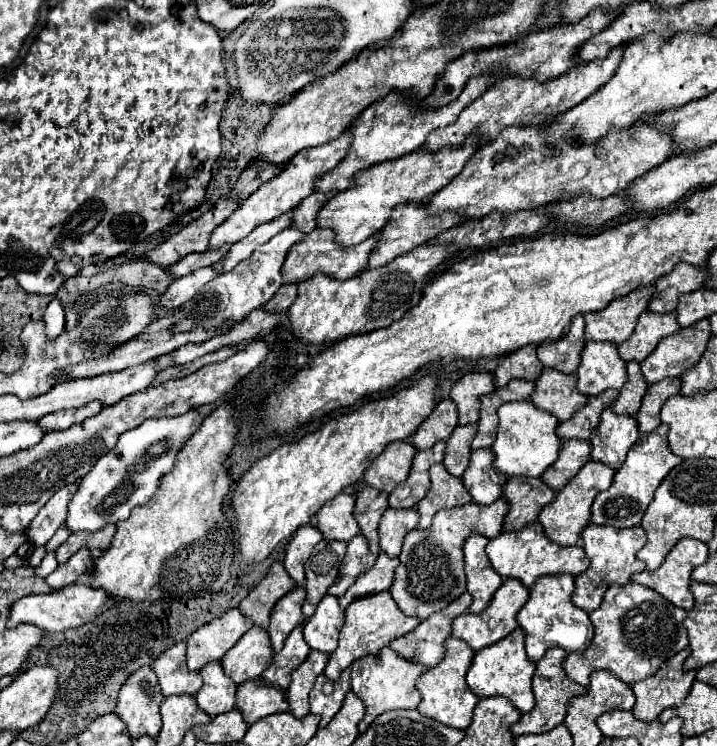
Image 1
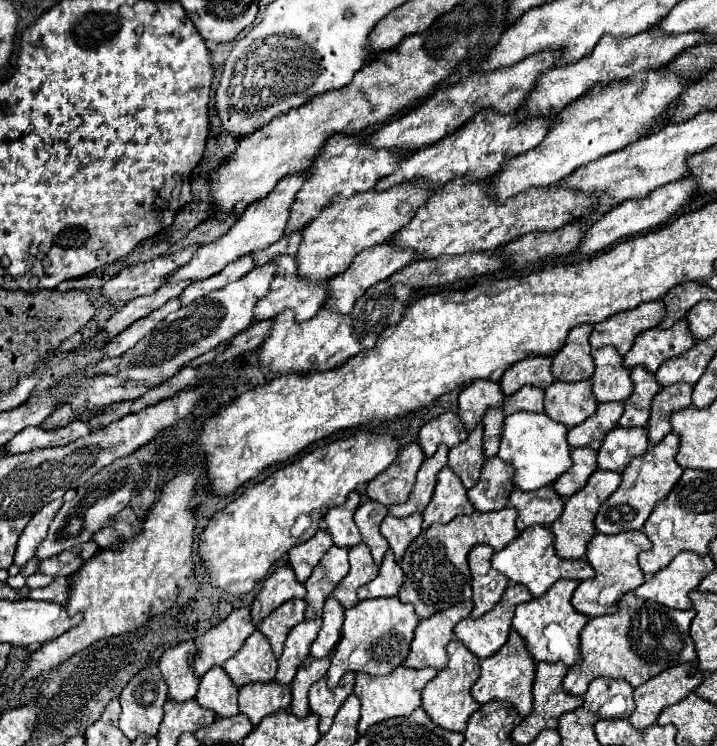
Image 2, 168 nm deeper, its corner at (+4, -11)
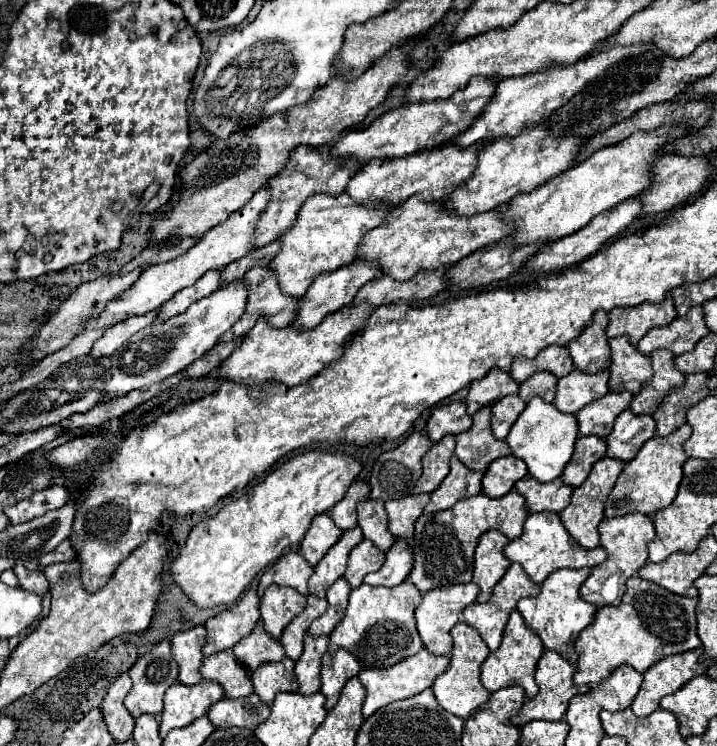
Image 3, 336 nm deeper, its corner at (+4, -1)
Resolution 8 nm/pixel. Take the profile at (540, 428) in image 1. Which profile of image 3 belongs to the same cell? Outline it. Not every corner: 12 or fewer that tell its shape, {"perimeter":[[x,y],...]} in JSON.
{"perimeter":[[532,398],[506,442],[528,474],[564,472],[576,416]]}

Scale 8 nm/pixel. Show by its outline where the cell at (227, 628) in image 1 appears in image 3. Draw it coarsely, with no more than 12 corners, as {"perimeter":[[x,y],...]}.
{"perimeter":[[256,590],[210,618],[204,656],[230,650],[260,618]]}

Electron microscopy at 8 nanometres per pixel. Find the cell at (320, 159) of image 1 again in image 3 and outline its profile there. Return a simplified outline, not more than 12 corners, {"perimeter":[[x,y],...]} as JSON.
{"perimeter":[[270,188],[186,254],[148,266],[98,320],[106,328],[146,314],[192,286],[204,272],[254,250],[254,230]]}

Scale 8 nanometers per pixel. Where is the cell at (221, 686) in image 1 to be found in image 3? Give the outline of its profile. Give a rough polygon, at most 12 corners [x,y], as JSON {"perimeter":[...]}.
{"perimeter":[[232,650],[204,658],[200,674],[226,698],[252,692],[248,670]]}

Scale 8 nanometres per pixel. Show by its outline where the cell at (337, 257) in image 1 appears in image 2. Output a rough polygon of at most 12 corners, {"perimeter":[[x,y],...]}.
{"perimeter":[[278,256],[268,294],[254,322],[284,308],[306,322],[322,308],[326,280],[298,278],[296,258]]}

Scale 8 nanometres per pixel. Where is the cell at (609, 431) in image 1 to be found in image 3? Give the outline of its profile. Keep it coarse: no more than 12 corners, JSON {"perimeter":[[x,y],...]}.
{"perimeter":[[624,410],[606,438],[606,456],[630,462],[654,436],[652,416]]}

